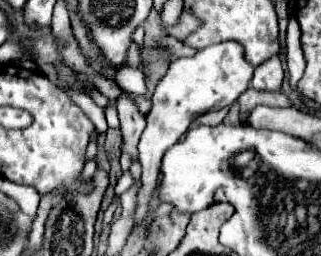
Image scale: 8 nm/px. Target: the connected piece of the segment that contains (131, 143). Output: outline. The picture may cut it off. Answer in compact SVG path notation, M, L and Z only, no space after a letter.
M123 92L117 98L117 110L119 110L119 122L121 122L121 134L123 134L121 168L125 172L131 166L131 158L137 158L137 142L141 132L145 130L145 116L141 116L141 112L131 100L131 94L127 92Z

